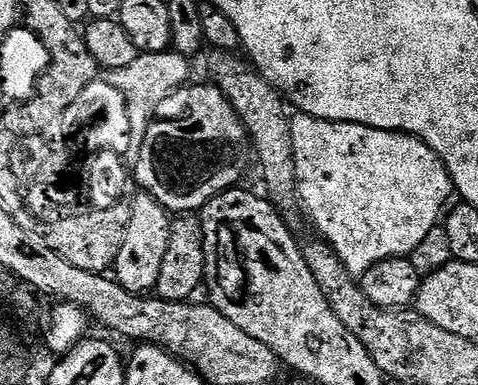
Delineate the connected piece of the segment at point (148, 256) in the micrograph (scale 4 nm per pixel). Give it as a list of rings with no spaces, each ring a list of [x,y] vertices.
[[[141,191],[139,195],[128,204],[130,222],[126,225],[126,238],[122,242],[122,250],[118,250],[114,279],[126,290],[148,294],[155,289],[158,273],[162,271],[162,258],[166,258],[173,217],[149,192]]]

